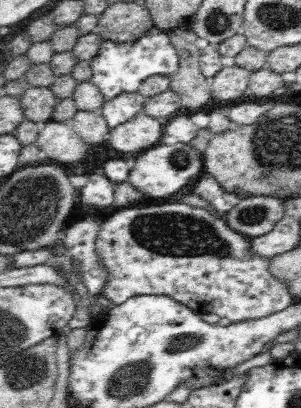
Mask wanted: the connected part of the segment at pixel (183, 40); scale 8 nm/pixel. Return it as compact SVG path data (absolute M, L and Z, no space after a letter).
M183 28L173 29L167 32L169 38L177 49L179 58L178 70L169 76L169 86L179 96L179 102L187 108L195 109L205 105L212 98L207 77L200 69L200 53L197 48L197 36L193 30Z

